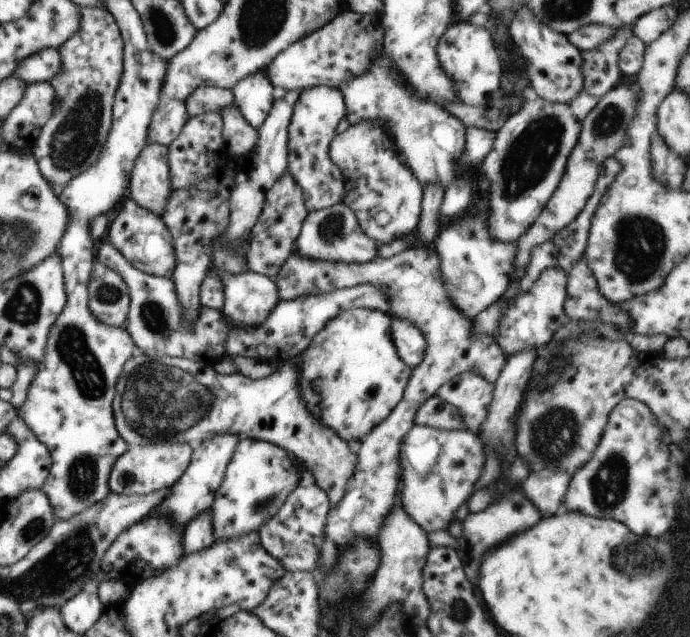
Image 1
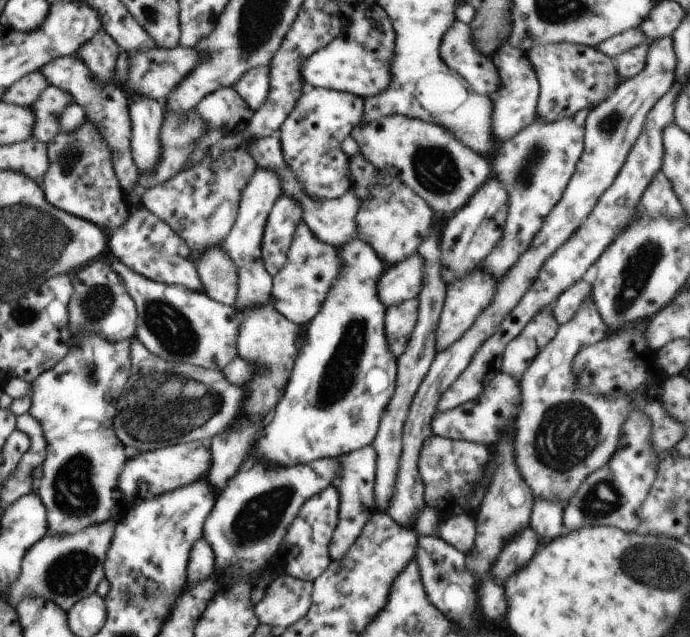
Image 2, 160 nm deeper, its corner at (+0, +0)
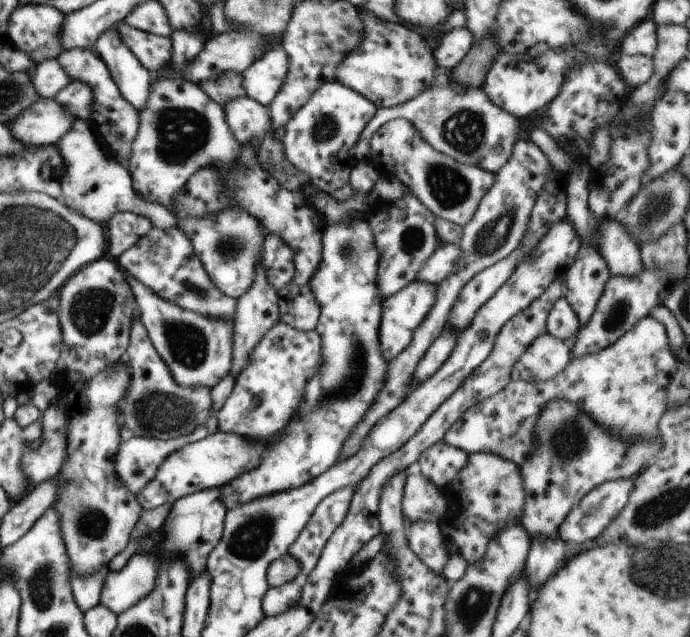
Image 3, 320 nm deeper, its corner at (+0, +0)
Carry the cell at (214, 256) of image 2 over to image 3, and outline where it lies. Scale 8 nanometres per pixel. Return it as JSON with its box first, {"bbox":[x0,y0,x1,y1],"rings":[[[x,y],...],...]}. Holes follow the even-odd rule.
{"bbox":[177,209,265,298],"rings":[[[224,209],[219,213],[202,215],[198,217],[186,217],[177,222],[177,227],[190,239],[194,252],[201,260],[204,270],[208,273],[211,281],[227,296],[240,298],[249,291],[256,276],[257,262],[263,253],[265,234],[260,228],[259,220],[246,212],[244,209]]]}

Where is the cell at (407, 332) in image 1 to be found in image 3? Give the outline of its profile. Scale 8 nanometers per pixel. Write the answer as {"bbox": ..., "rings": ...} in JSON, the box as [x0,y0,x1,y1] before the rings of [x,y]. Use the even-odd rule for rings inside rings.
{"bbox":[378,280,437,361],"rings":[[[414,280],[382,303],[378,338],[382,358],[393,361],[412,342],[414,331],[424,322],[437,297],[437,285]]]}

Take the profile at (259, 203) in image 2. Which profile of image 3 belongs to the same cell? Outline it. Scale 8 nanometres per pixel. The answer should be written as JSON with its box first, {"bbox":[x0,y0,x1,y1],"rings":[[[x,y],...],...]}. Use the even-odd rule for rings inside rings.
{"bbox":[230,256,279,382],"rings":[[[261,256],[257,262],[256,276],[252,286],[246,294],[238,298],[237,311],[233,322],[233,359],[230,375],[235,382],[249,362],[249,355],[256,348],[265,335],[279,320],[278,295],[273,286],[267,281],[264,267],[261,265]]]}

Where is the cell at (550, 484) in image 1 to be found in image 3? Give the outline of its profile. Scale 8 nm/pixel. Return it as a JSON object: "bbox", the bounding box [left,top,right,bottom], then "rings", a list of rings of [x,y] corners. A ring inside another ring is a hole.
{"bbox":[524,540,574,590],"rings":[[[562,540],[532,542],[532,548],[530,548],[530,554],[526,560],[526,570],[524,570],[532,590],[538,590],[538,586],[542,586],[542,582],[546,582],[546,578],[554,576],[554,570],[558,570],[558,566],[562,566],[560,562],[566,558],[570,548],[574,548],[574,546],[570,546]]]}

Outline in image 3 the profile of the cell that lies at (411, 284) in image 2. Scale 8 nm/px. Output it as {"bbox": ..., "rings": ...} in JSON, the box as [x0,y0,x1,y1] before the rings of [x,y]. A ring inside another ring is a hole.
{"bbox":[418,244,462,285],"rings":[[[444,244],[442,248],[438,246],[435,253],[424,263],[424,268],[418,274],[418,280],[438,285],[445,278],[457,271],[457,266],[461,260],[462,251],[459,246]]]}

